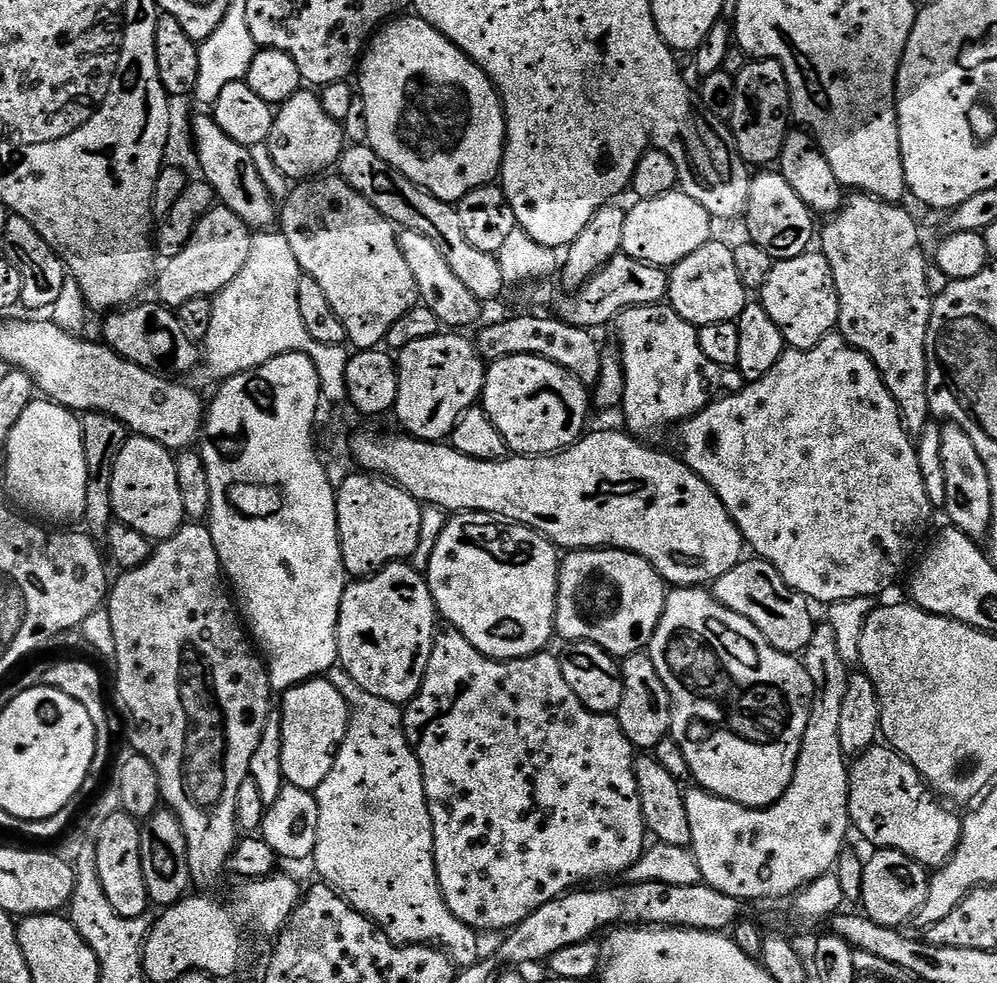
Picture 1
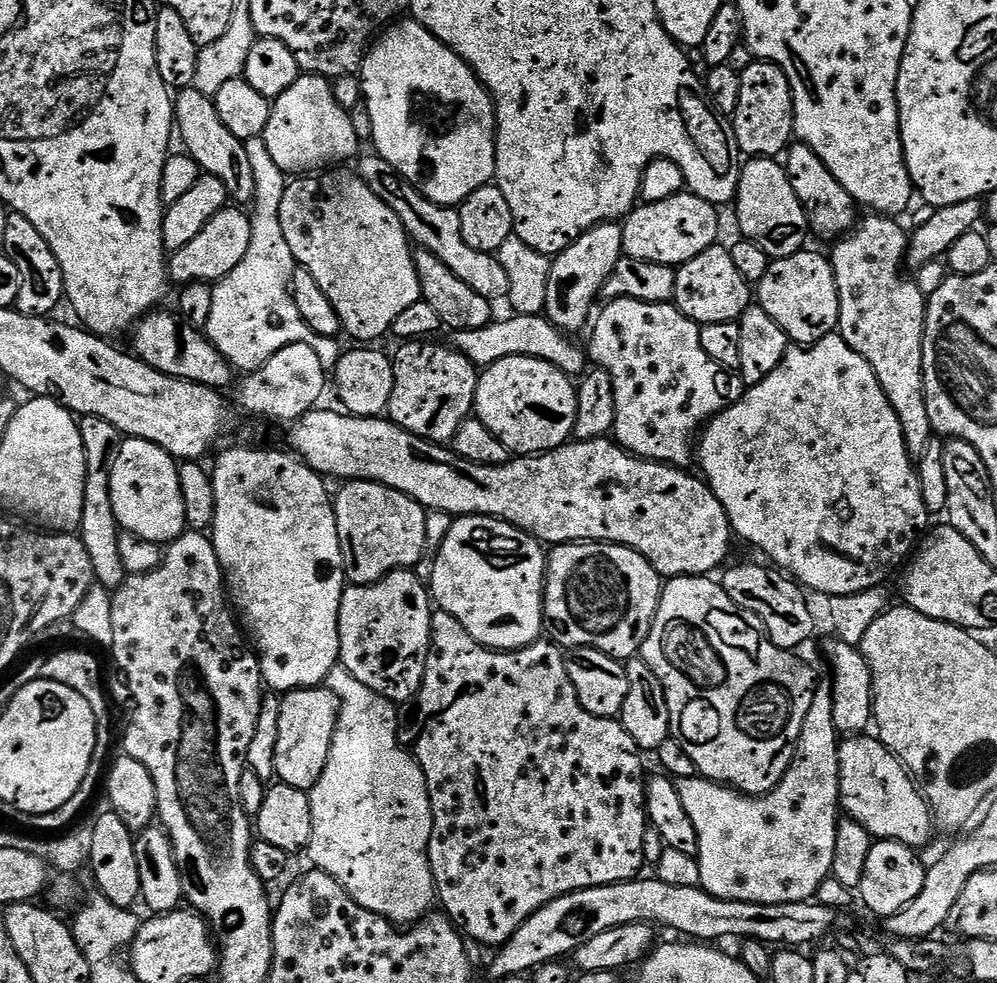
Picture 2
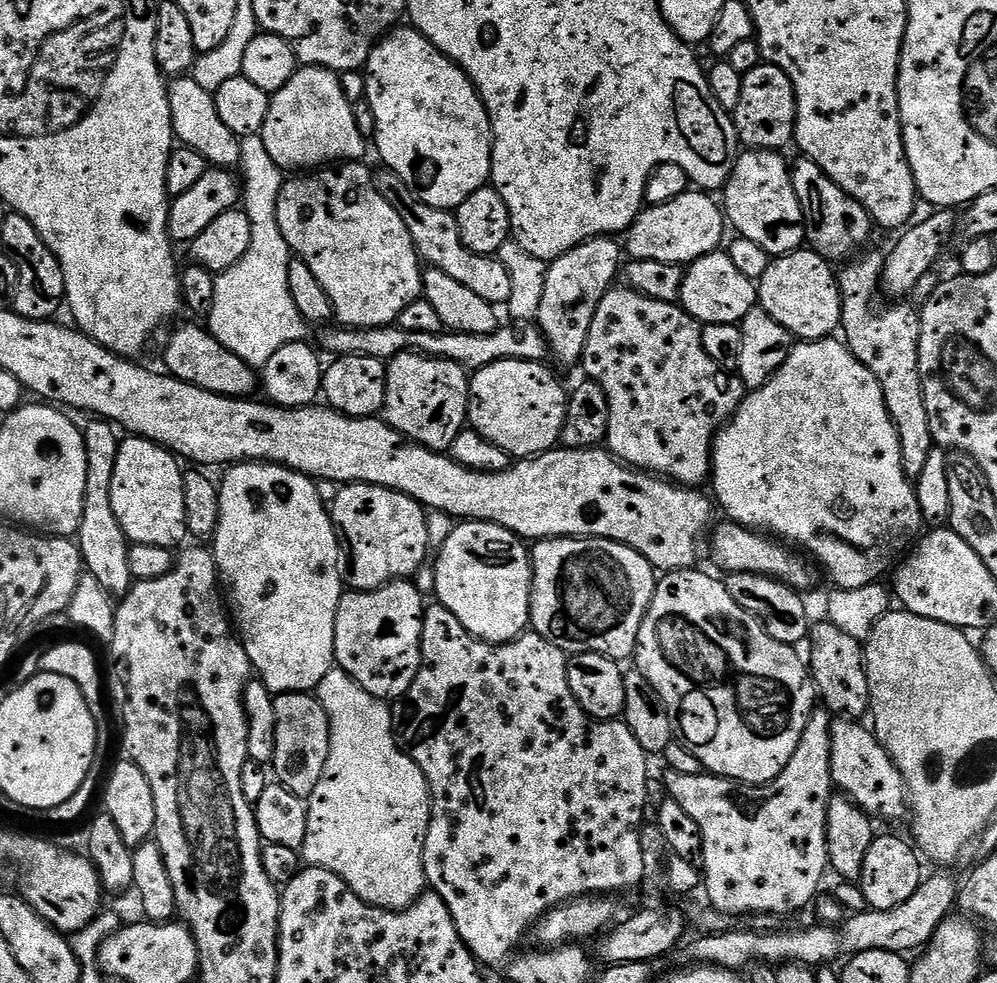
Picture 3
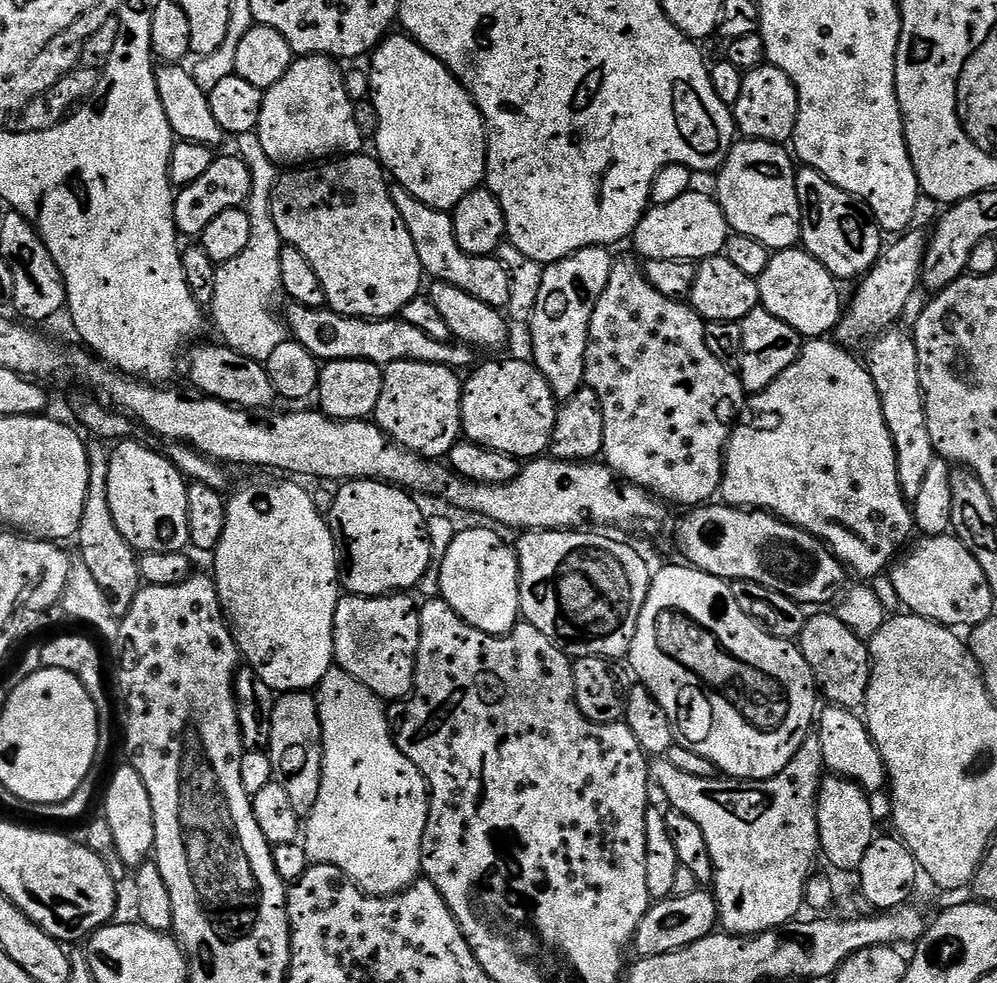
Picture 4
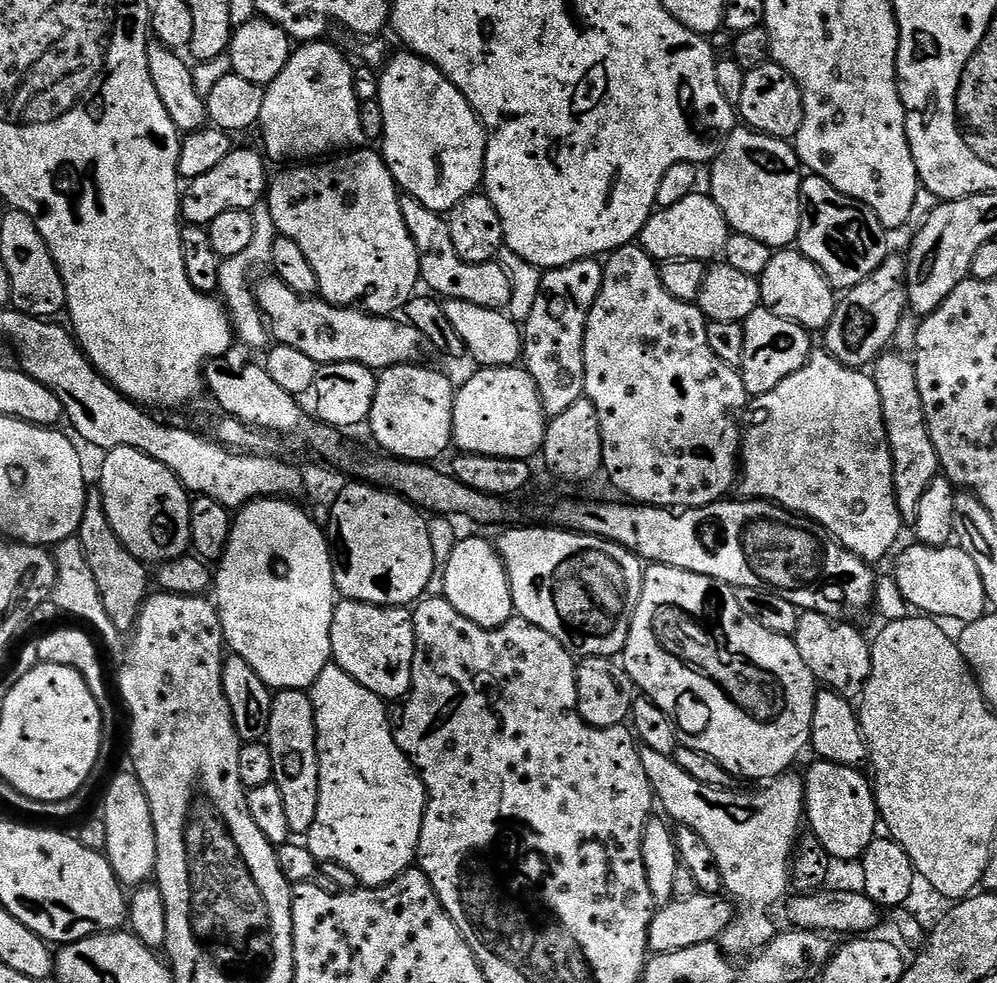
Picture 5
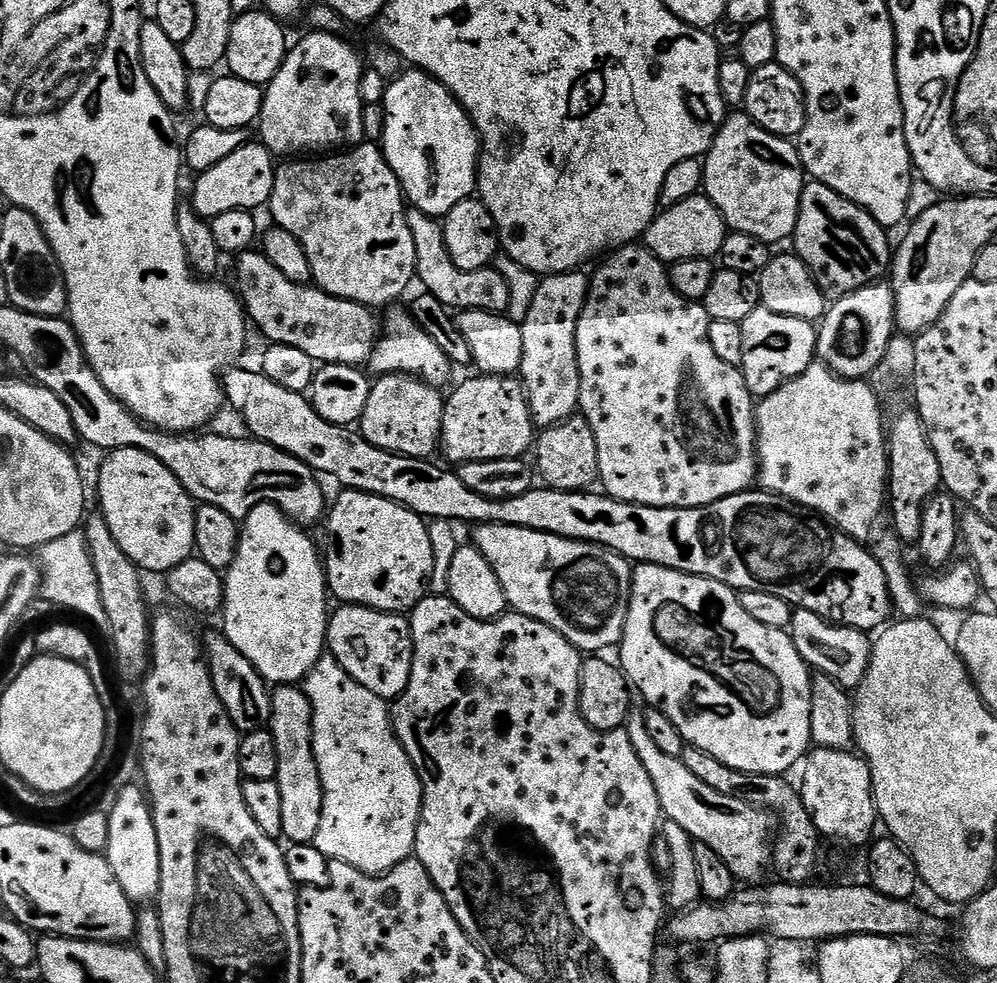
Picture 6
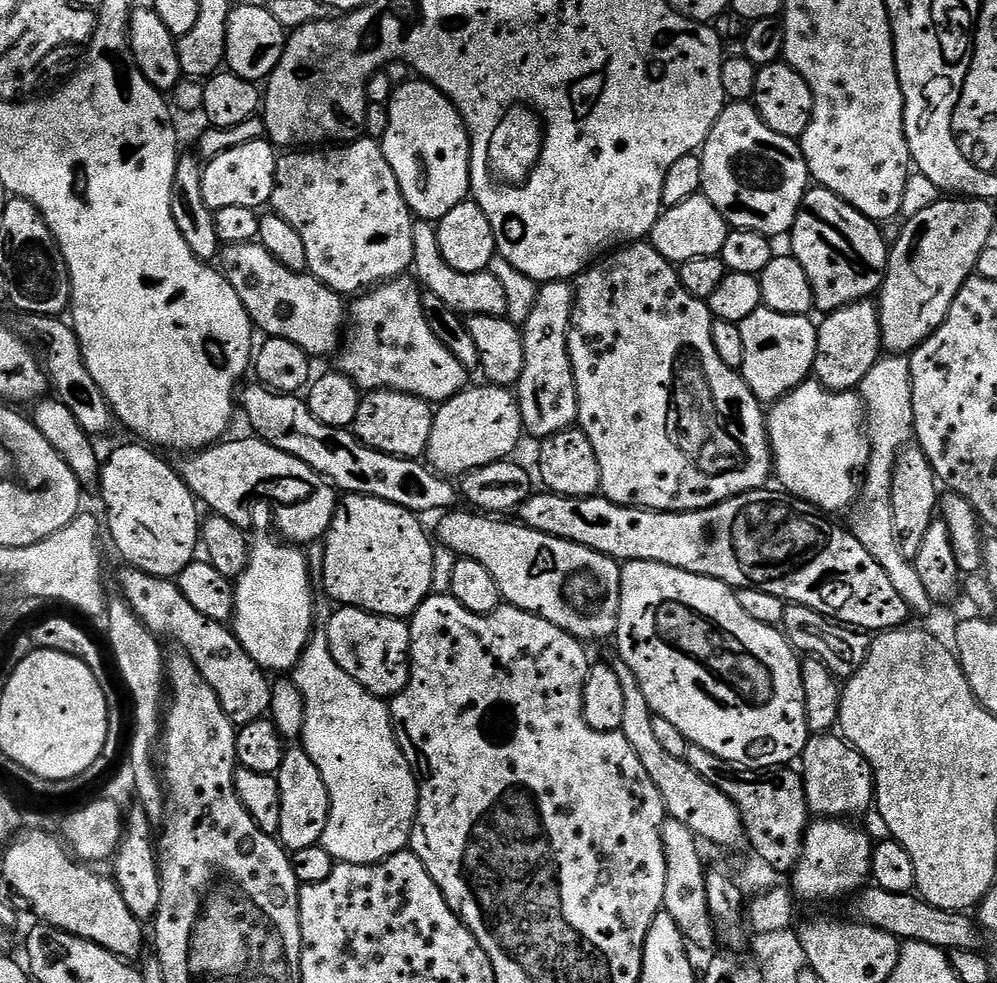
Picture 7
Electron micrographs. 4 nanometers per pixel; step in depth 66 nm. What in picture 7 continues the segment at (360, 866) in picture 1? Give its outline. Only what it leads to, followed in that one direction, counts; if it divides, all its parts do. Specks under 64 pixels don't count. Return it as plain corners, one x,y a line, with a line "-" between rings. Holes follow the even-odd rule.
320,626
308,637
308,644
294,669
296,688
304,699
304,731
302,747
318,766
322,782
326,782
330,810
326,830
320,844
341,864
381,864
386,858
409,847
412,827
416,821
419,784
416,773
406,762
392,728
392,713
381,697
367,692
354,682
330,654
328,629

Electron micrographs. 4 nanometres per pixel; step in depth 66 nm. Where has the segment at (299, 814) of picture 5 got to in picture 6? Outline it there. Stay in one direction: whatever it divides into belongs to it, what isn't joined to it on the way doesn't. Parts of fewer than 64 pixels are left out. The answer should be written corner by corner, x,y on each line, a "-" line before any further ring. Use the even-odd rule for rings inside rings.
280,686
272,692
270,731
278,749
278,790
282,790
283,839
294,844
311,844
322,823
322,778
312,749
312,707
303,687

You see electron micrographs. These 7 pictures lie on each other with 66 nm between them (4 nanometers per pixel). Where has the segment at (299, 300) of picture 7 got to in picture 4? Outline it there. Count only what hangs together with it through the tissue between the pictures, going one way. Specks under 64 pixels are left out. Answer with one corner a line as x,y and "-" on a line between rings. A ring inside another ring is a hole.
289,303
287,307
286,327
291,339
301,344
320,362
369,360
372,364
387,366
399,360
409,360
410,362
430,362
457,370
468,367
471,369
477,363
477,353
468,345
452,340
438,342
438,338
430,338
430,334
410,326
410,322
402,318
366,320
358,316
339,316
337,312
327,307
307,308
293,303

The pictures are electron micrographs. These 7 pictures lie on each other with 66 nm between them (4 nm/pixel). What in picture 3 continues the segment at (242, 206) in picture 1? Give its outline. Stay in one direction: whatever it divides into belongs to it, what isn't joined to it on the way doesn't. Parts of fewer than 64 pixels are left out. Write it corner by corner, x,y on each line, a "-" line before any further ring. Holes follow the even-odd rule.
185,74
179,78
173,79
168,84
168,101
170,102
170,118
172,119
172,131
175,139
179,141
183,147
198,150
198,154
202,154
202,158
208,160
209,165
218,168
235,169
240,162
240,137
232,133
231,130
222,122
222,118
218,118
218,108
216,106
216,98
213,93
202,90
202,86
198,86
198,82
192,79
191,75

